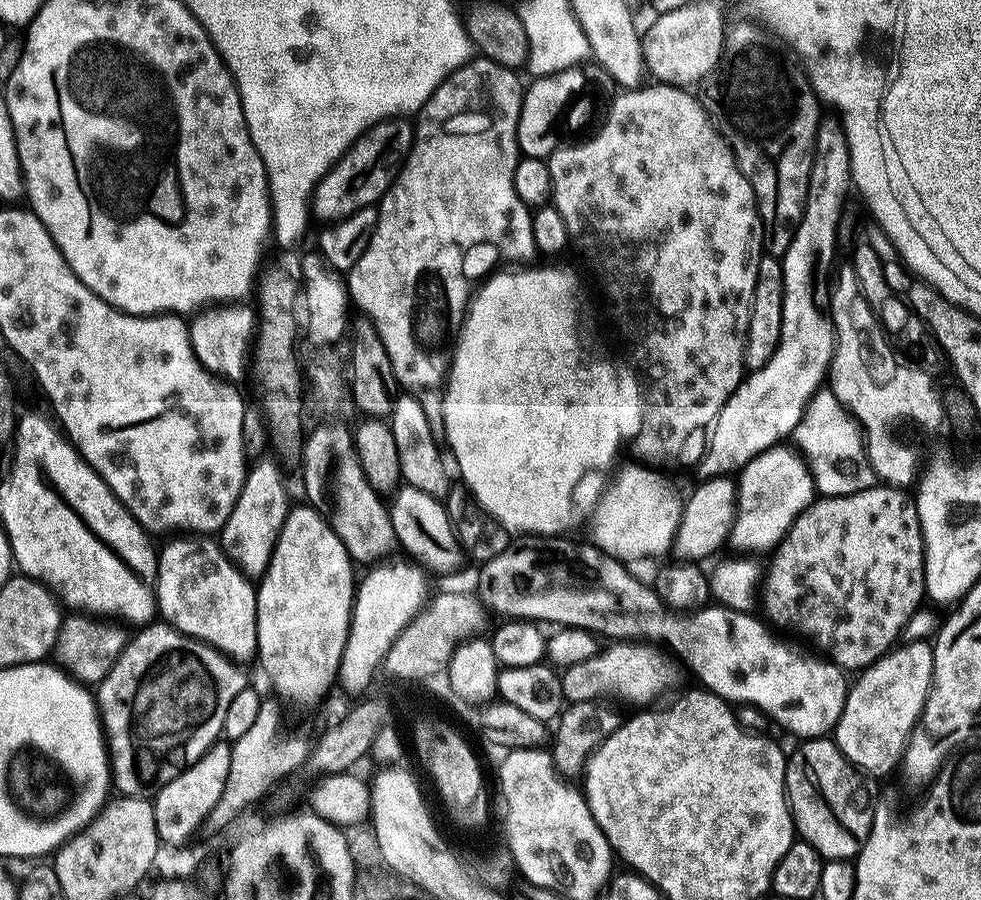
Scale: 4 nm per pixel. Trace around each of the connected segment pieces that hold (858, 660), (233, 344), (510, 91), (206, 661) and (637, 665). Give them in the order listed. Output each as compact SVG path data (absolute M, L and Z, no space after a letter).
M873 486L861 492L850 494L849 496L826 496L813 499L812 505L792 523L788 533L785 534L783 540L774 549L776 558L772 562L770 576L768 578L767 575L762 590L762 604L764 600L765 612L763 615L773 625L776 623L780 628L793 628L794 631L801 632L804 636L809 636L825 652L823 655L829 661L835 665L839 665L844 670L849 670L849 668L863 670L869 664L872 664L873 661L879 660L881 656L888 652L901 639L901 633L905 626L907 626L908 620L916 612L921 611L923 604L920 603L925 603L924 535L920 529L920 519L916 513L916 505L913 497L911 495L907 496L904 492L907 491L901 490L896 486Z
M240 302L231 306L218 306L201 311L193 315L190 320L188 337L192 343L192 349L201 367L216 378L223 378L228 382L245 379L246 369L250 364L250 345L254 340L254 331L258 324L258 316Z
M473 58L464 64L454 74L445 76L444 81L430 94L430 98L420 107L420 111L414 120L414 135L412 137L412 149L404 157L396 179L392 182L392 187L380 197L378 201L378 211L376 213L376 229L372 231L372 237L368 239L366 250L362 258L354 267L348 269L346 279L346 292L357 304L359 311L371 318L372 325L376 327L376 333L382 338L386 346L386 354L392 363L393 377L404 388L409 385L424 386L431 389L433 384L441 383L446 372L446 348L444 343L449 343L454 329L461 323L466 305L470 300L470 288L464 285L464 263L468 260L468 252L474 259L480 260L484 256L484 244L492 248L495 244L500 244L500 252L512 262L524 262L527 256L537 255L538 249L534 242L532 233L532 212L529 205L518 198L518 190L514 190L514 170L518 159L518 149L516 146L516 131L518 130L518 118L520 117L520 104L524 100L524 88L515 71L510 68L503 68L500 64L487 58Z
M152 622L137 632L140 633L129 639L106 678L100 681L94 699L106 737L110 780L115 791L117 788L120 796L148 798L189 764L202 758L202 754L221 739L226 706L234 700L234 694L249 687L250 681L237 661L217 652L202 640L176 631L171 624Z
M624 648L621 652L601 651L586 662L563 669L559 673L560 695L573 704L586 704L595 701L596 696L621 696L636 706L644 706L647 700L664 692L672 680L672 668L656 652L644 648Z

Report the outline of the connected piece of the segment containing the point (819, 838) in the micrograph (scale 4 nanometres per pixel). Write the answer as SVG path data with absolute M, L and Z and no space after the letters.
M797 743L796 749L790 752L784 770L784 790L788 797L788 809L792 811L792 827L795 835L803 843L809 844L825 861L847 860L851 861L860 852L866 838L858 838L848 826L844 826L836 816L832 820L830 812L822 806L818 796L808 784L808 748L803 743Z

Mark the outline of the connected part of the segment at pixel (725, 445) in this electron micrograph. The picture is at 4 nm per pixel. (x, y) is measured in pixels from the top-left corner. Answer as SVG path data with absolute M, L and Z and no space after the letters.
M828 118L821 119L820 129L816 135L816 151L812 161L812 173L808 176L808 197L804 203L804 213L796 227L794 238L790 242L790 246L786 250L786 254L782 258L784 266L784 301L782 302L782 334L780 335L780 345L778 350L774 350L774 358L770 358L770 362L766 362L766 366L762 366L757 372L748 372L744 379L740 381L740 385L734 390L734 394L722 406L722 410L716 415L715 420L710 425L710 435L706 440L706 447L704 455L701 457L699 463L695 465L694 471L700 475L700 478L711 478L713 476L726 476L729 474L739 473L740 469L745 468L749 462L753 460L758 454L762 454L767 448L777 447L781 442L793 435L798 426L798 422L804 417L804 411L815 392L820 391L822 385L825 383L826 377L830 372L830 365L832 363L832 349L834 347L834 329L832 327L831 319L825 315L826 309L830 304L830 272L828 276L828 267L832 264L832 255L836 252L838 246L838 239L836 231L839 228L840 215L843 212L845 201L849 199L848 188L850 192L850 185L852 184L852 167L850 166L850 154L848 153L848 143L844 138L844 129L839 119Z

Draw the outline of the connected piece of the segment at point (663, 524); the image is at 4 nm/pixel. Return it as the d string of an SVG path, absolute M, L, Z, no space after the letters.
M638 466L629 467L623 470L616 484L612 485L608 493L601 498L600 508L595 510L592 518L592 537L590 537L593 545L599 548L605 557L623 564L631 564L630 562L650 556L660 556L664 552L666 554L672 547L672 541L675 540L683 512L681 497L676 496L661 473L642 470Z

